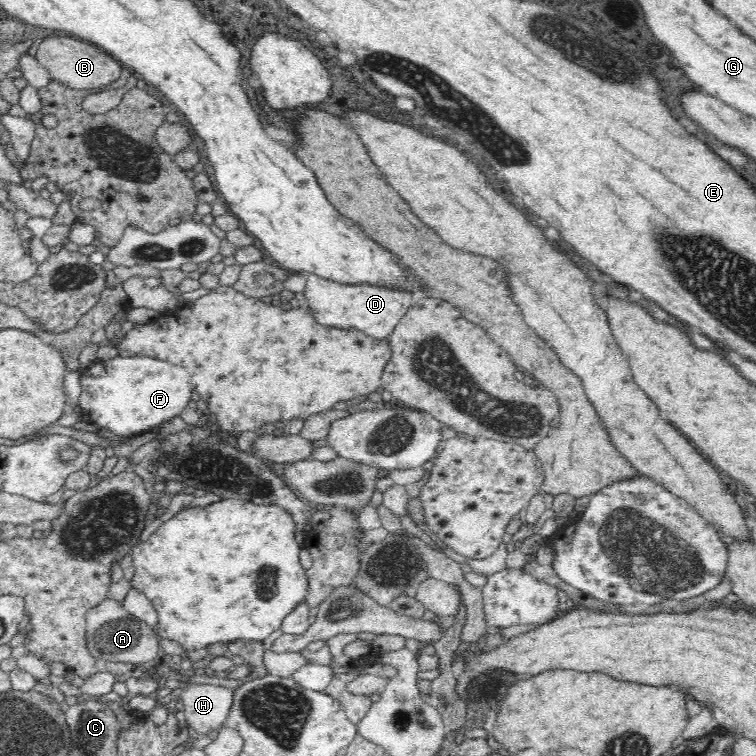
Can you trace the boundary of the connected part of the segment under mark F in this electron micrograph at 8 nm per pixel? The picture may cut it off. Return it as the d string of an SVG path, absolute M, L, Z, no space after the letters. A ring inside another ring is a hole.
M114 356L108 360L94 360L88 368L78 370L80 397L78 406L86 420L114 432L138 434L151 430L176 415L190 400L190 384L184 372L170 362L148 356Z

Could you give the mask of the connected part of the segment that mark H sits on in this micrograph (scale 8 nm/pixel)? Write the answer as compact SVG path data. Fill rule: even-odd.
M194 683L184 687L179 695L179 715L195 735L211 735L224 723L232 702L232 689L221 684Z

